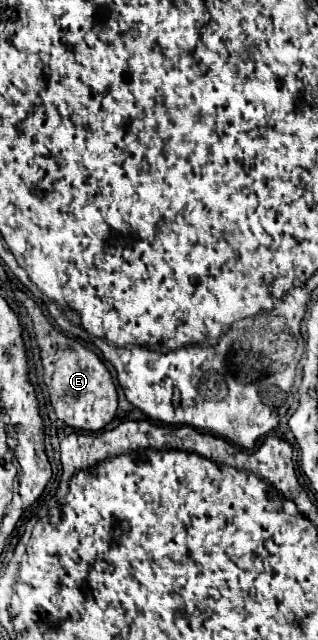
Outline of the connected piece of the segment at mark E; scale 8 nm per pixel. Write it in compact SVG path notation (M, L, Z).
M18 292L18 296L20 302L26 306L34 324L36 342L40 348L40 360L44 368L44 384L48 388L50 402L56 416L64 424L76 430L88 430L88 432L102 430L112 422L118 408L118 394L116 394L112 374L96 356L96 352L92 352L90 348L82 346L78 340L68 338L66 334L56 330L30 296L26 296L24 292Z

